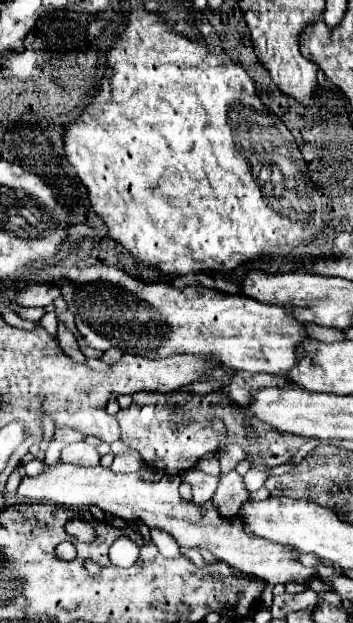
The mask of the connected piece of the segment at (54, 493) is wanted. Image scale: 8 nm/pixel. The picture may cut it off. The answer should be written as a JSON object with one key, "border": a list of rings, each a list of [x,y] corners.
{"border":[[[59,462],[53,466],[45,466],[45,472],[35,478],[25,476],[17,488],[17,494],[35,504],[55,504],[55,506],[77,508],[77,510],[99,506],[103,512],[125,520],[131,526],[137,526],[139,522],[143,522],[149,530],[159,528],[171,534],[179,548],[209,550],[217,560],[223,560],[229,566],[235,566],[243,572],[255,574],[267,580],[269,584],[285,584],[289,580],[307,582],[311,576],[313,578],[317,576],[313,568],[303,568],[297,562],[297,558],[289,552],[287,546],[247,534],[237,516],[231,522],[223,520],[211,500],[201,506],[193,504],[191,500],[185,502],[177,492],[179,484],[181,480],[177,476],[163,476],[159,482],[145,482],[137,472],[115,474],[109,468],[101,468],[101,466],[79,468],[79,466]]]}

